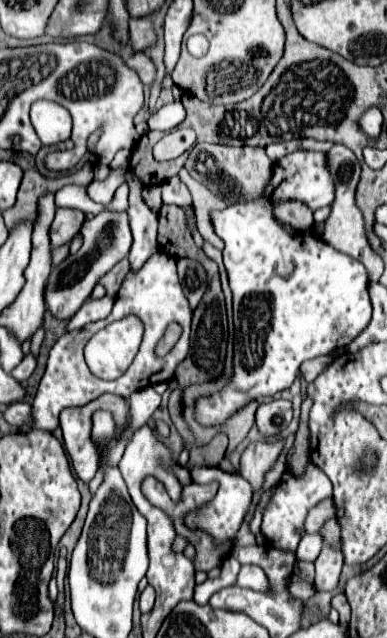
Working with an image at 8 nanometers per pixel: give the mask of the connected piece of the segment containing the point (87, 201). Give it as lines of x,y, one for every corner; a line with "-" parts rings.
65,185
65,187
61,187
55,193
55,203
57,203
57,207
79,209
83,213
93,213
93,215
103,211
103,207
99,207
95,201
91,201
91,197
87,195
87,187
81,187
81,185

